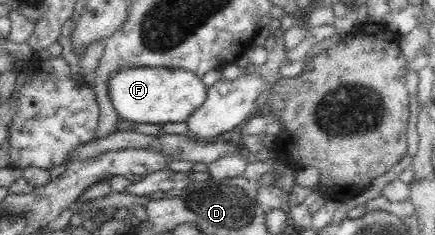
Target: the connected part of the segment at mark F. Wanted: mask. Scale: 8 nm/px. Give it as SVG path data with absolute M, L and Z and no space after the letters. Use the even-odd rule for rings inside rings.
M119 67L106 80L108 97L120 118L133 123L163 124L182 122L205 100L207 86L190 70L167 67Z

